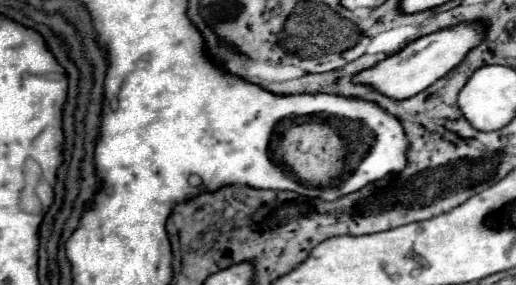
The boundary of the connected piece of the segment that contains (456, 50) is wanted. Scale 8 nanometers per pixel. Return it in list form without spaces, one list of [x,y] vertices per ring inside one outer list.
[[[484,20],[460,22],[456,26],[436,30],[428,36],[422,36],[422,38],[406,44],[398,54],[382,60],[380,64],[360,72],[358,76],[354,76],[354,80],[362,82],[362,84],[370,84],[376,90],[380,90],[382,94],[392,96],[396,100],[410,98],[410,96],[426,90],[436,80],[444,78],[450,70],[454,70],[472,48],[480,46],[484,42],[486,30],[488,30],[488,22],[484,22]]]

